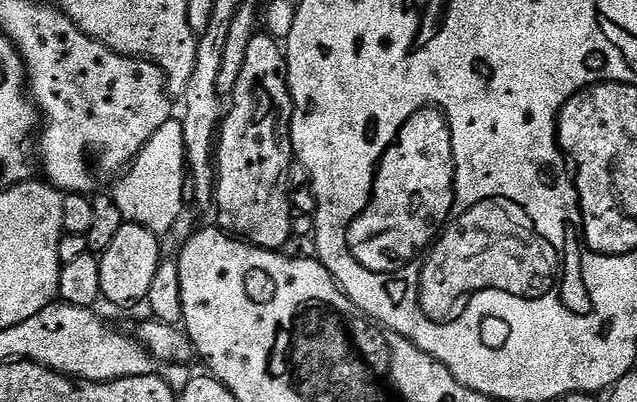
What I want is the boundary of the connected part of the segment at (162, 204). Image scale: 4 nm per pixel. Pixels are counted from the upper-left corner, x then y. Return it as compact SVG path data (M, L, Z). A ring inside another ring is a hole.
M171 120L147 140L137 159L120 175L117 202L121 206L129 205L128 221L146 226L152 234L165 236L180 220L181 210L186 209L183 198L186 177L184 124L181 120Z

